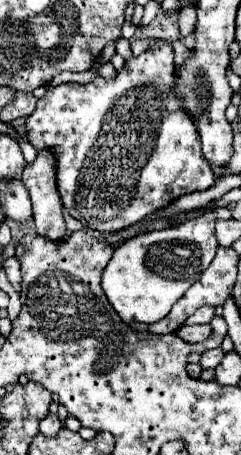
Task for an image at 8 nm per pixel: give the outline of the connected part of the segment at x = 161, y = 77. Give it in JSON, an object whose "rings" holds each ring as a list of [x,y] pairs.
{"rings":[[[158,40],[144,54],[126,60],[124,68],[118,70],[112,80],[106,80],[106,78],[98,76],[88,84],[72,84],[72,82],[70,84],[58,84],[54,88],[48,88],[44,92],[44,96],[38,98],[36,110],[26,118],[26,138],[38,152],[50,150],[54,154],[54,160],[56,160],[56,184],[58,184],[58,192],[60,192],[62,204],[70,212],[70,216],[80,220],[86,228],[92,228],[96,232],[118,232],[118,230],[130,228],[132,224],[144,220],[144,216],[148,216],[150,212],[156,212],[156,208],[168,206],[170,202],[174,202],[182,194],[190,194],[190,192],[196,192],[196,190],[208,190],[210,186],[214,186],[216,176],[214,176],[210,164],[204,160],[198,128],[196,128],[194,120],[190,118],[190,114],[180,106],[180,98],[176,96],[174,88],[176,88],[174,50],[172,50],[170,42]]]}

